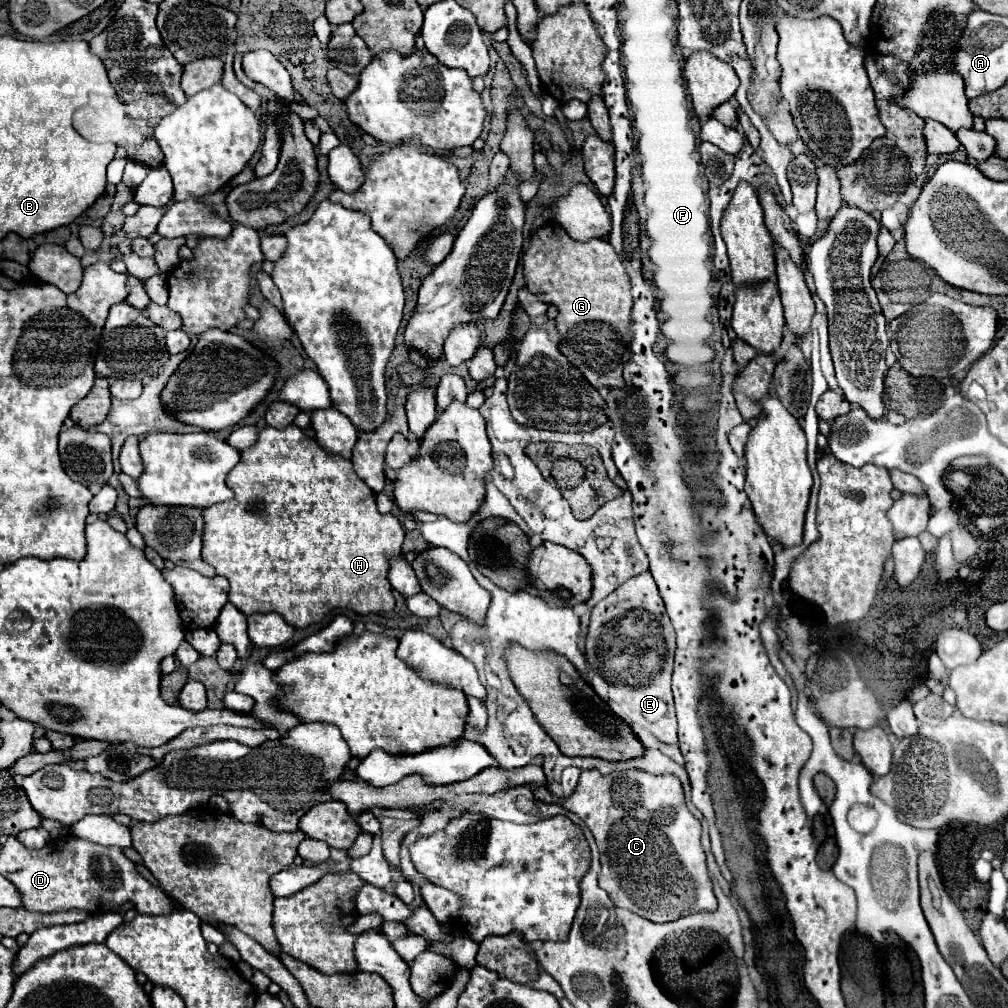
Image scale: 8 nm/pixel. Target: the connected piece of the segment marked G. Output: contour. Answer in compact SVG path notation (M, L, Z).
M547 222L543 228L539 228L529 242L529 250L523 256L523 272L527 280L527 288L531 292L541 292L543 300L549 304L555 304L559 308L559 316L555 318L557 330L561 334L561 352L567 356L567 360L581 370L581 374L593 384L593 386L623 386L621 370L625 360L629 360L629 308L631 308L631 296L629 296L629 278L625 276L625 268L619 260L619 256L613 252L613 246L605 240L589 240L589 242L577 242L569 238L569 234L559 228L555 222Z

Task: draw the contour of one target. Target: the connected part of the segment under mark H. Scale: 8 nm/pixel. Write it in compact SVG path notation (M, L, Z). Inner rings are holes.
M295 424L279 430L273 426L267 426L259 430L259 438L255 444L251 444L245 450L239 450L241 460L233 468L233 472L227 474L227 484L235 492L235 498L229 502L215 504L211 508L203 510L203 520L205 520L205 530L203 530L203 560L215 568L217 574L225 576L231 584L229 590L229 602L235 604L245 616L253 612L277 612L279 616L285 618L287 624L293 624L295 628L305 628L311 622L319 622L329 610L333 608L351 608L357 614L369 614L369 612L385 612L395 608L395 598L393 598L393 588L387 580L389 572L389 556L401 552L403 536L405 530L401 522L391 516L391 514L381 514L375 506L375 494L371 492L369 486L355 474L351 460L343 456L329 456L313 438L303 434L301 428Z

